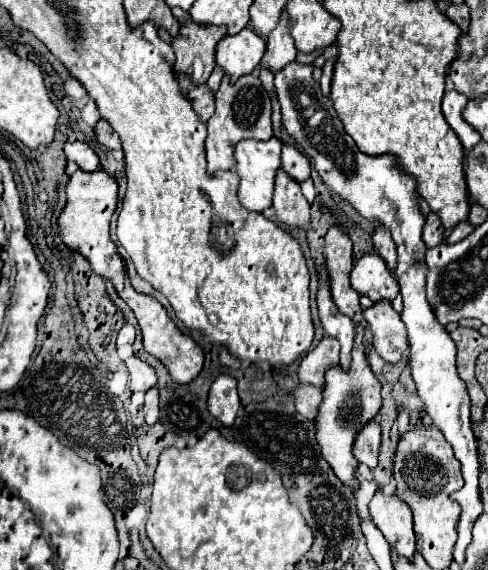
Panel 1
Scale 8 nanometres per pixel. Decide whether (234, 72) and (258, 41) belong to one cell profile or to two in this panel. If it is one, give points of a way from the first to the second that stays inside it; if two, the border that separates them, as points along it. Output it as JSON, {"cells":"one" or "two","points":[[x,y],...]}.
{"cells":"one","points":[[235,64]]}

